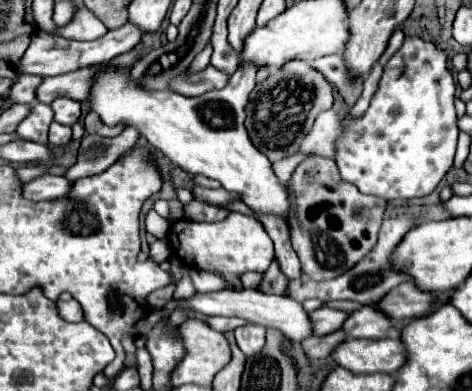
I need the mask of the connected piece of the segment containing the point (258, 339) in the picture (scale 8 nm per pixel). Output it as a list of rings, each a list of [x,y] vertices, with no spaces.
[[[248,324],[248,326],[236,328],[234,330],[234,336],[236,336],[238,348],[246,356],[252,356],[252,354],[260,352],[262,346],[264,346],[264,332],[266,332],[266,328],[258,326],[258,324]]]

